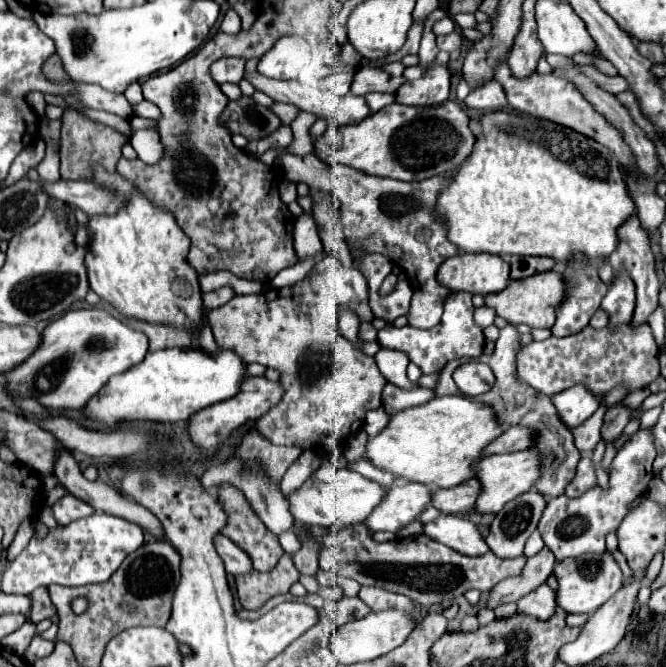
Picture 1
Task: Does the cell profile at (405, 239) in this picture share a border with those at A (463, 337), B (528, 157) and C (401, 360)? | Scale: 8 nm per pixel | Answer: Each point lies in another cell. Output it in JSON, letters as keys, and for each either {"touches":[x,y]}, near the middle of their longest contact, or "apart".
{"A":{"touches":[436,323]},"B":{"touches":[441,220]},"C":"apart"}

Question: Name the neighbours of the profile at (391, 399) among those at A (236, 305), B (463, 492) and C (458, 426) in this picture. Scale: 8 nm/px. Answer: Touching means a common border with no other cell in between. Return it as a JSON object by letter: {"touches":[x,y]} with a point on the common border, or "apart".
{"A":{"touches":[381,393]},"B":"apart","C":{"touches":[412,405]}}

